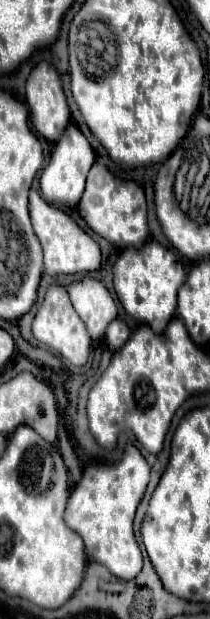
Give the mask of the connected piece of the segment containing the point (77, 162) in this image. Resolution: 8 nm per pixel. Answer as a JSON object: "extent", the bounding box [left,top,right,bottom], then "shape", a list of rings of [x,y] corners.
{"extent":[41,122,95,206],"shape":[[[71,122],[65,128],[65,132],[61,134],[61,140],[55,142],[55,148],[51,152],[51,160],[41,174],[41,194],[43,194],[43,198],[51,204],[75,206],[79,202],[83,190],[85,190],[85,178],[87,178],[87,172],[93,166],[93,162],[95,162],[95,152],[91,148],[91,144],[87,142],[87,138],[79,130],[79,126],[75,122]]]}

